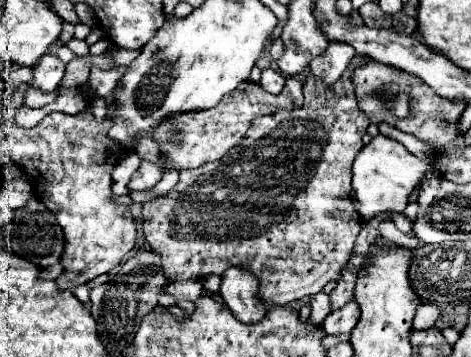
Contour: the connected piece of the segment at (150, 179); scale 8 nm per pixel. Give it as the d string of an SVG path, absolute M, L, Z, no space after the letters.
M287 78L285 88L279 94L271 94L251 80L243 80L231 94L225 94L221 102L209 110L195 110L195 112L181 112L175 116L163 118L151 132L153 140L159 144L161 150L161 164L141 160L139 170L131 176L129 188L131 190L149 190L163 178L163 168L171 166L177 170L183 168L199 168L207 162L215 162L225 156L233 146L241 142L247 128L255 118L269 116L277 110L297 110L303 106L303 86L297 78Z

